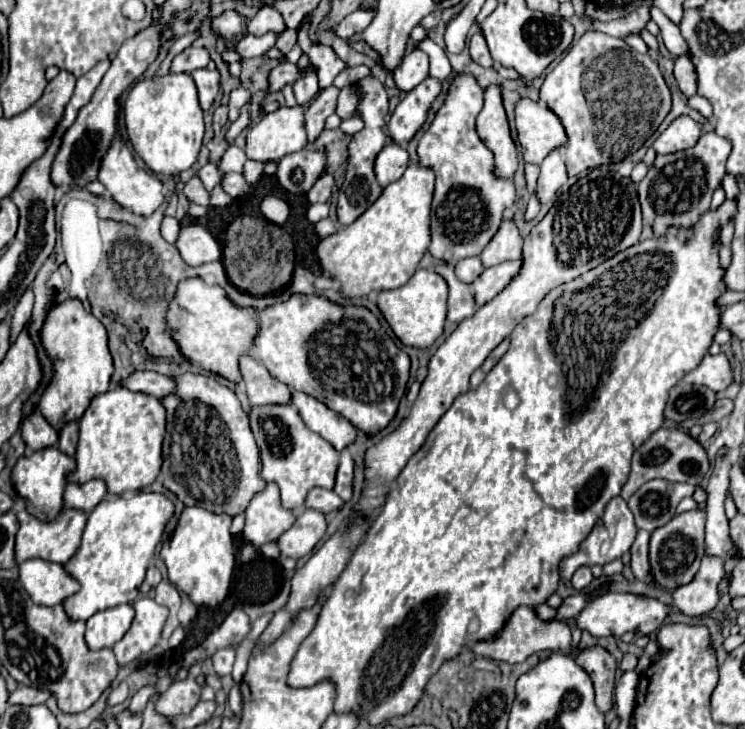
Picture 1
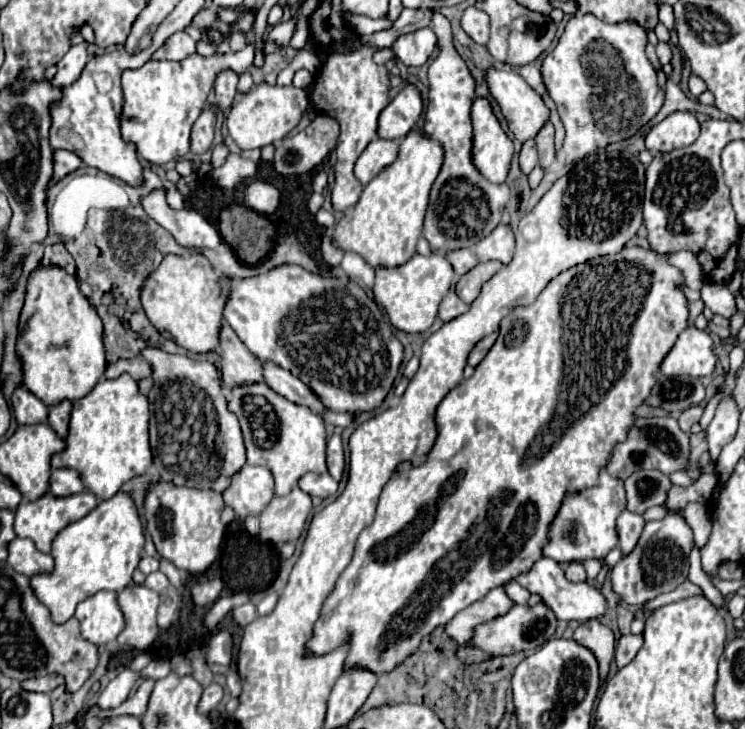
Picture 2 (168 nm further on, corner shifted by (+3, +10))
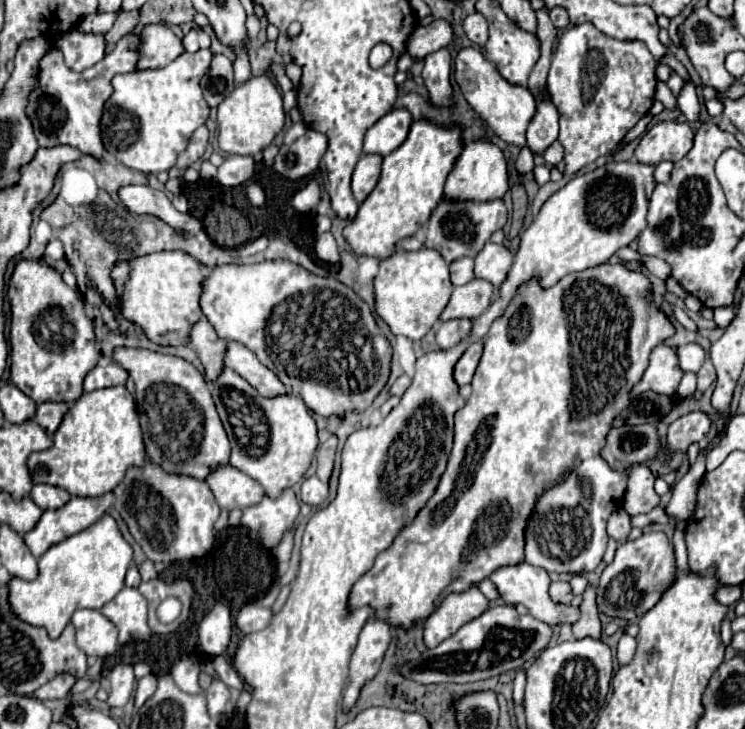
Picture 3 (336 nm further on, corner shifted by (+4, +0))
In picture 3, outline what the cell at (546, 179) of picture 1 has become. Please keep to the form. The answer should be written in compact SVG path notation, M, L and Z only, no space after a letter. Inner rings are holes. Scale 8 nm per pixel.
M551 99L537 103L537 113L531 119L531 125L527 129L527 147L535 155L543 155L551 143L557 141L559 135L559 113L555 111Z

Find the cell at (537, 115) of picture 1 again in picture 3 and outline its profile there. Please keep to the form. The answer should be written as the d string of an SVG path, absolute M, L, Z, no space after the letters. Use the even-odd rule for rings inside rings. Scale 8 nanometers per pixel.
M473 47L459 51L459 55L455 59L455 81L459 83L469 105L487 121L487 125L503 141L513 143L517 147L525 147L525 133L537 111L535 97L531 95L531 91L527 87L505 81L499 75L497 67L491 61L487 61L479 49L473 49Z

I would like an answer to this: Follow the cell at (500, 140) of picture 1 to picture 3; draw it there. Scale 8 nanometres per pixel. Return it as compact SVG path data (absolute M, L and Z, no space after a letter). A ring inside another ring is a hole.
M473 139L463 141L461 155L455 161L455 167L451 169L445 185L445 197L447 199L475 199L475 201L489 201L489 199L501 199L509 189L507 179L507 161L503 157L503 151L487 141L487 139Z

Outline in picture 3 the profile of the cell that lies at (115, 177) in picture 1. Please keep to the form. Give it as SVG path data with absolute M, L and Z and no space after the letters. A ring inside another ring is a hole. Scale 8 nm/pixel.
M137 31L127 33L117 43L117 47L111 55L107 55L97 65L93 65L81 73L69 71L63 63L61 51L51 49L41 59L39 85L31 93L31 99L27 105L27 115L35 123L35 137L37 137L39 145L41 147L71 145L85 155L103 159L105 145L101 139L101 117L103 117L105 101L113 95L111 79L117 73L131 73L137 69L137 61L141 57L141 45L143 45L143 39Z

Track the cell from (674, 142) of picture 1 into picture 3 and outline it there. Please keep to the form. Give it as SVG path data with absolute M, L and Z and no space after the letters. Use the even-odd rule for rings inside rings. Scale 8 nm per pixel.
M663 121L647 131L635 149L639 163L657 165L659 161L679 161L693 147L693 131L683 121Z

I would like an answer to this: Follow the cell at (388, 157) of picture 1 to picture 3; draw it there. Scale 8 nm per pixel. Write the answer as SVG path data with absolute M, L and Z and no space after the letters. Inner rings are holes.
M363 155L353 171L353 195L357 199L357 203L363 203L365 197L373 191L373 187L379 181L381 175L381 155Z

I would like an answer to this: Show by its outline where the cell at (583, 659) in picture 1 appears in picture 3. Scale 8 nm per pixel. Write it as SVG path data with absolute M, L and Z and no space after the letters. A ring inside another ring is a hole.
M589 585L587 591L583 593L583 603L581 603L581 617L577 623L573 623L573 635L575 639L601 639L601 621L599 621L599 611L597 611L597 601L595 601L595 587Z

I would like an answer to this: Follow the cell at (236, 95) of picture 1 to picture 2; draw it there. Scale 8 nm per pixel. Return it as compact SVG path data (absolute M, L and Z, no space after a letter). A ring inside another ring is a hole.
M224 69L222 73L218 73L218 77L214 81L214 93L216 93L218 107L222 111L232 105L232 101L236 97L236 85L238 85L238 75L232 69Z

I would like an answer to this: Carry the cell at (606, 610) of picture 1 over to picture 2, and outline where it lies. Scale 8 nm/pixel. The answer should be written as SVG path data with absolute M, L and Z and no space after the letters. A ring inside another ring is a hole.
M542 557L540 561L536 561L536 565L532 565L532 569L528 573L522 573L520 577L516 577L516 581L528 589L530 593L536 593L540 595L540 603L548 605L554 615L558 619L564 619L564 621L588 621L588 619L598 619L606 613L606 601L602 597L602 593L592 587L590 583L572 583L564 577L564 571L560 569L560 565L548 557Z

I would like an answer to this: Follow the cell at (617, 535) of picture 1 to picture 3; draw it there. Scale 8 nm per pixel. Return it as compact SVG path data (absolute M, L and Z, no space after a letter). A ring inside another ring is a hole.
M601 457L583 459L561 485L539 497L535 515L531 515L531 523L527 525L525 561L549 573L593 571L607 549L607 519L621 507L625 489L627 475L623 471L611 471Z

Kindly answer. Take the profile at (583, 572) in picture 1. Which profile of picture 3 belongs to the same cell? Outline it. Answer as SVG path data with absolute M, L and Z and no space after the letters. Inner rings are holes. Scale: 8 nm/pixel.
M557 581L551 583L551 599L555 599L557 603L571 603L575 599L571 585L567 581Z

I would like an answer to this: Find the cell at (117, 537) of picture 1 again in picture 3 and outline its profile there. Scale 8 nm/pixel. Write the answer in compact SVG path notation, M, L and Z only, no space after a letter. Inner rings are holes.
M105 513L85 531L71 535L45 551L39 559L39 577L35 581L11 579L7 583L11 591L11 609L19 615L19 619L45 627L51 639L57 639L71 621L75 609L101 609L105 603L115 599L115 595L123 589L131 561L131 545L123 539L117 521Z

